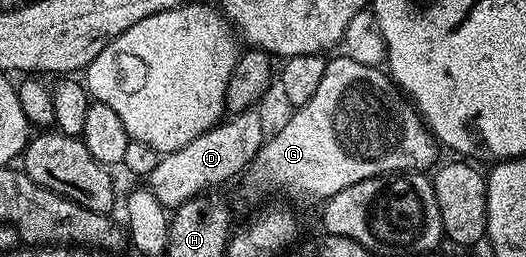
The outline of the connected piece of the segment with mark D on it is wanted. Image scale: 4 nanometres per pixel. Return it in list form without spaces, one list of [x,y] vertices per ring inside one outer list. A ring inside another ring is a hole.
[[[251,108],[239,114],[230,114],[208,132],[196,136],[196,140],[184,144],[184,148],[161,155],[148,179],[148,189],[156,200],[165,208],[177,208],[199,194],[222,188],[218,186],[236,177],[241,170],[243,173],[260,152],[264,141],[262,118],[258,112]]]

